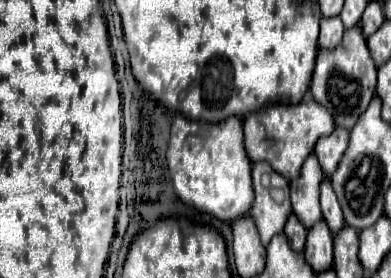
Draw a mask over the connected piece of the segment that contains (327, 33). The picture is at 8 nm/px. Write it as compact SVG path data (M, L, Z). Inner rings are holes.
M339 16L333 18L321 18L321 32L319 32L319 46L321 48L335 48L343 36L343 22Z

